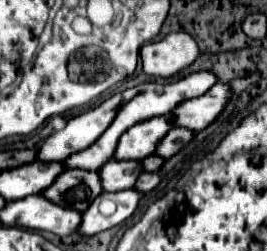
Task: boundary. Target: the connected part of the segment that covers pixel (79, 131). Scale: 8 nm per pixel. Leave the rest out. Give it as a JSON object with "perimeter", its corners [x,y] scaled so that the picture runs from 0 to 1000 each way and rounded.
{"perimeter":[[[521,347],[476,355],[461,371],[408,386],[371,426],[356,426],[356,434],[296,458],[296,466],[273,466],[236,522],[213,522],[176,554],[176,570],[139,610],[139,633],[154,633],[154,641],[243,641],[258,618],[326,594],[393,530],[393,514],[423,490],[446,434],[483,394],[498,394],[513,371],[521,371]]]}

